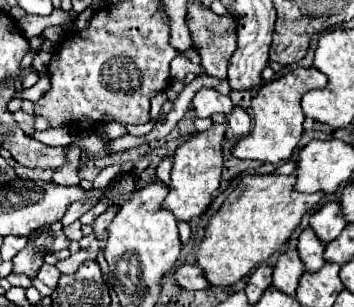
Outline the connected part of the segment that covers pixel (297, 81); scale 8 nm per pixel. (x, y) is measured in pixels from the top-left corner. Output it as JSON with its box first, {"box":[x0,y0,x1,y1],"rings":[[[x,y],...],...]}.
{"box":[231,68,327,164],"rings":[[[293,68],[281,78],[265,82],[257,92],[257,96],[251,100],[255,126],[245,138],[241,138],[233,146],[231,150],[233,156],[241,160],[259,160],[259,162],[271,162],[271,164],[289,160],[303,134],[305,114],[301,110],[301,98],[305,92],[321,90],[325,84],[327,84],[327,78],[317,68]]]}

